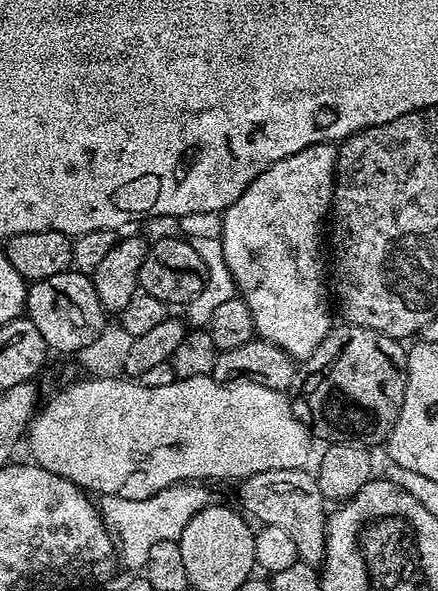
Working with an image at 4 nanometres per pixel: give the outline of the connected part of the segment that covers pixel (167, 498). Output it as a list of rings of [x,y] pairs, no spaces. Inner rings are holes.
[[[180,483],[157,491],[157,495],[149,499],[103,497],[101,501],[103,521],[117,542],[117,557],[122,568],[124,565],[127,569],[135,569],[131,571],[142,570],[146,566],[149,550],[154,544],[178,541],[189,519],[193,519],[195,513],[200,513],[202,509],[212,504],[213,497],[205,488],[207,487],[201,483]]]

